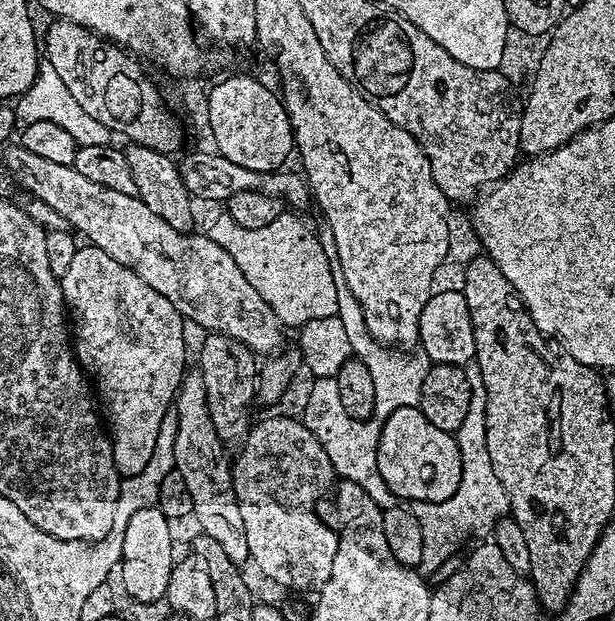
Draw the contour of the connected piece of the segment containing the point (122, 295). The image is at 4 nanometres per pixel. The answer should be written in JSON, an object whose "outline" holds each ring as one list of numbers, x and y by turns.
{"outline":[[92,243,80,246,76,250,76,255,72,257,72,263,68,265,68,270,60,278,60,283,62,299,66,301,69,315,73,319,74,316,78,319,78,332,76,328,72,347,82,366,82,371,86,373,96,389,96,396,100,401,105,423,108,425,108,435,114,446,114,461,118,467,118,475,125,478,140,474,140,470,144,470,144,466,148,466,148,458,152,458,152,450,156,450,156,434,160,434,160,422,164,422,164,414,171,411,178,395,178,388,182,385,182,377,188,368,186,365,186,332,182,329,184,327,182,315,178,313,176,306,172,306,172,302,168,302,168,298,164,298,164,294,160,294,160,290,152,290,152,286,148,286,148,282,144,282,144,278,140,278,140,274,128,270,128,266,116,262,116,258,112,258,112,254,104,254,104,250,100,250]]}

